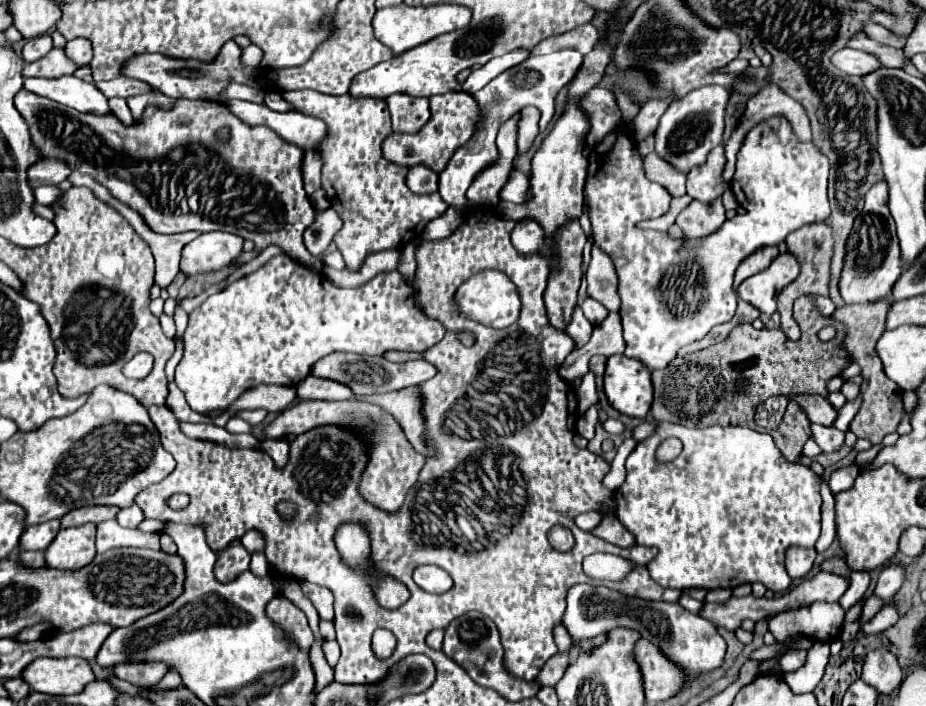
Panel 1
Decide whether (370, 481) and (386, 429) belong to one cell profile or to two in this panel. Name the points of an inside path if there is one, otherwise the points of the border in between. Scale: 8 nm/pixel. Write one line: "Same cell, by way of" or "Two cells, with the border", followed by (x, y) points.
Same cell, by way of (386, 456)

